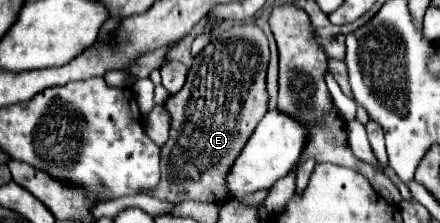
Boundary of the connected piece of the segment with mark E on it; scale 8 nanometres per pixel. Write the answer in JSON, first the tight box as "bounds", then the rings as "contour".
{"bounds":[150,24,270,204],"contour":[[[238,24],[228,28],[194,58],[188,70],[186,84],[178,94],[172,94],[164,104],[172,118],[170,138],[160,152],[160,170],[162,170],[160,186],[156,186],[156,194],[150,196],[168,202],[204,200],[224,204],[230,200],[224,186],[224,176],[268,110],[268,94],[266,94],[268,60],[270,60],[268,40],[256,24]]]}

